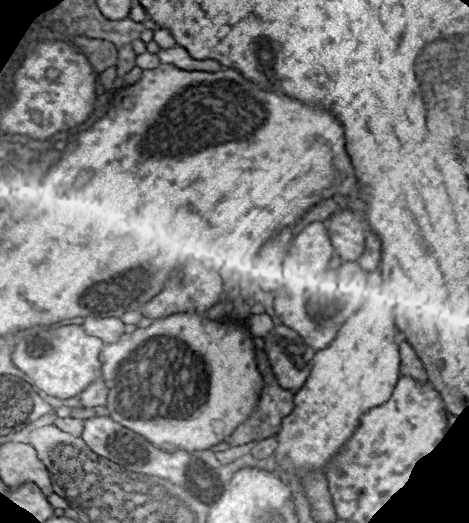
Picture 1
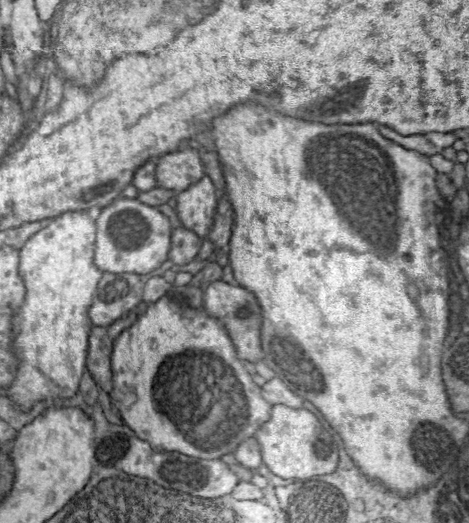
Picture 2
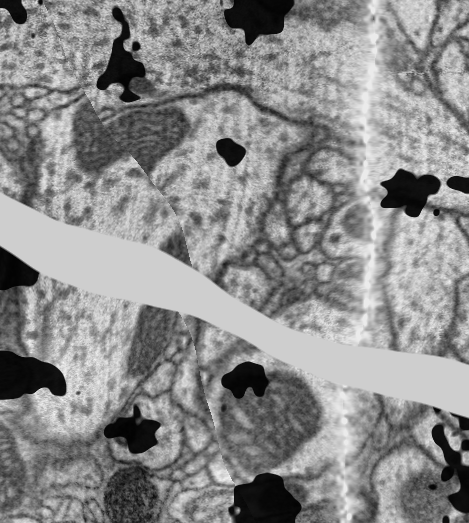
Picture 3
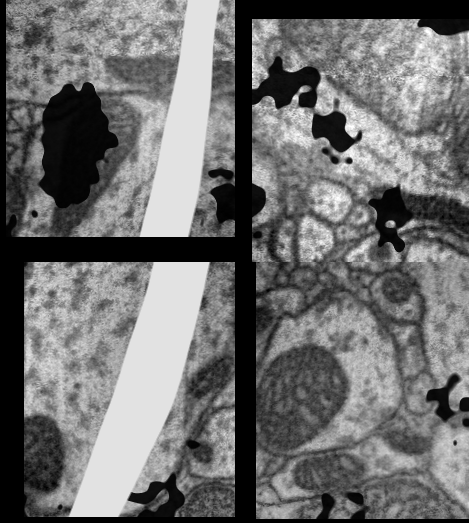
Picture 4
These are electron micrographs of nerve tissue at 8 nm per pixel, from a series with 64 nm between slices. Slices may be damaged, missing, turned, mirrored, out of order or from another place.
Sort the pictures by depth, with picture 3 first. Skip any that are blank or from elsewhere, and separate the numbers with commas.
3, 1, 2, 4

